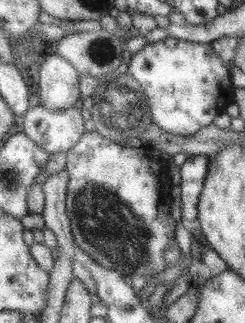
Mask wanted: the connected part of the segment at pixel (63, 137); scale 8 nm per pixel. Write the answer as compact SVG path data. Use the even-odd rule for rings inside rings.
M44 105L30 107L19 130L49 154L65 153L90 128L80 112L79 106L59 111Z

